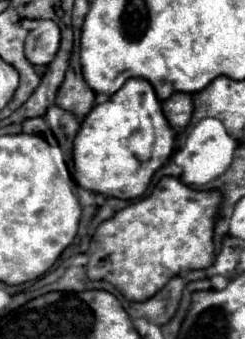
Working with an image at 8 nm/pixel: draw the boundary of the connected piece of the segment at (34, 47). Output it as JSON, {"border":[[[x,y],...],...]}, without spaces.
{"border":[[[39,21],[33,31],[29,31],[25,41],[25,55],[33,65],[49,65],[59,51],[61,31],[53,21]]]}

